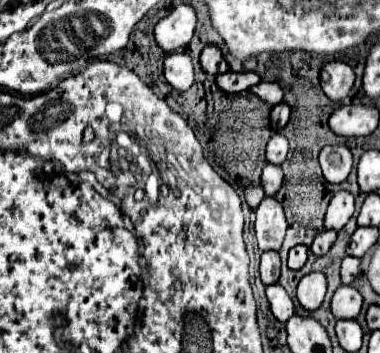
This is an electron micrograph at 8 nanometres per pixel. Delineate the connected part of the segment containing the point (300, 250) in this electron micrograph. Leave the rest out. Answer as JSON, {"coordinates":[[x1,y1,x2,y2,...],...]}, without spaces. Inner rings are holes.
{"coordinates":[[296,245,290,249,290,255,288,255,288,267,298,271,304,267,306,263,306,253,308,253,308,247,306,245]]}

